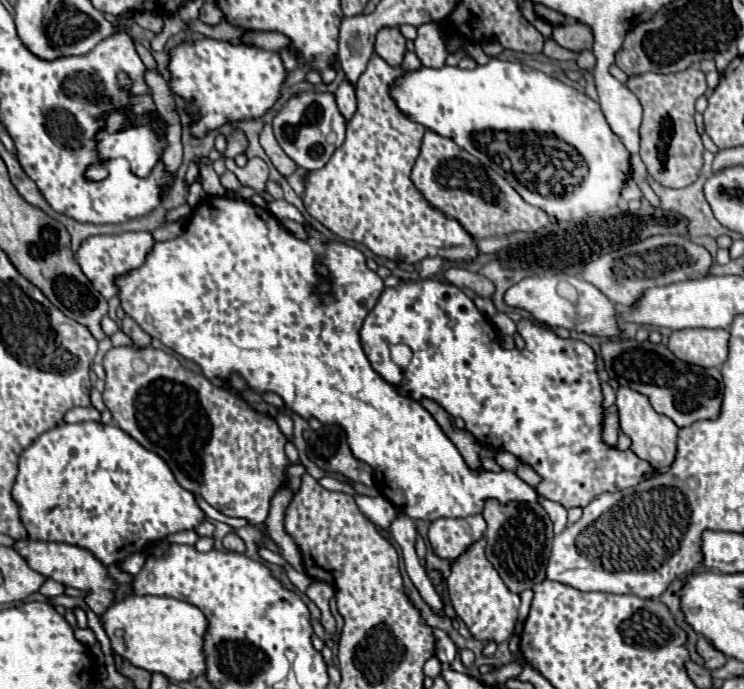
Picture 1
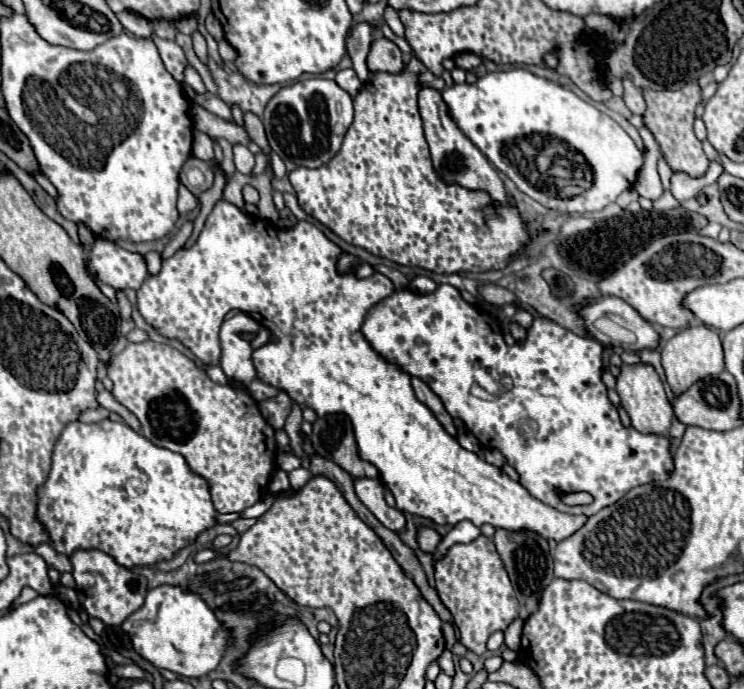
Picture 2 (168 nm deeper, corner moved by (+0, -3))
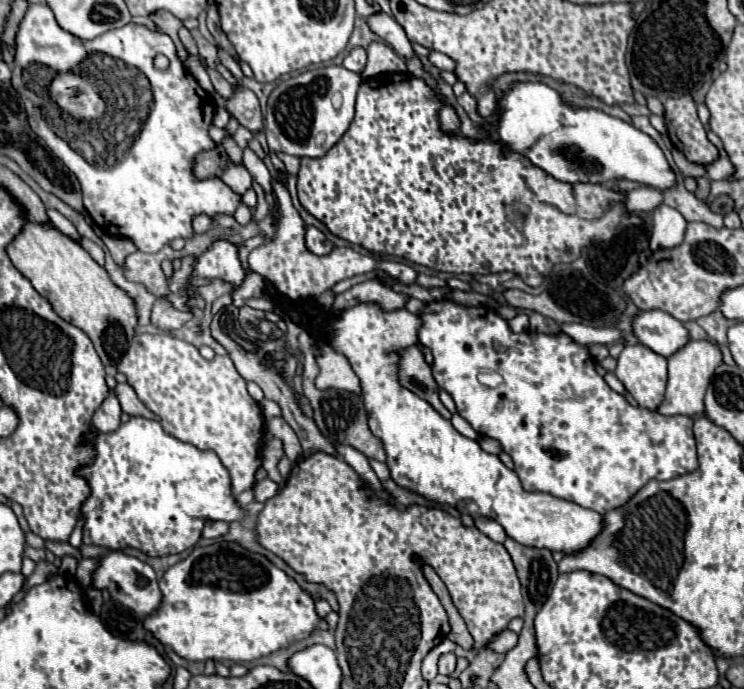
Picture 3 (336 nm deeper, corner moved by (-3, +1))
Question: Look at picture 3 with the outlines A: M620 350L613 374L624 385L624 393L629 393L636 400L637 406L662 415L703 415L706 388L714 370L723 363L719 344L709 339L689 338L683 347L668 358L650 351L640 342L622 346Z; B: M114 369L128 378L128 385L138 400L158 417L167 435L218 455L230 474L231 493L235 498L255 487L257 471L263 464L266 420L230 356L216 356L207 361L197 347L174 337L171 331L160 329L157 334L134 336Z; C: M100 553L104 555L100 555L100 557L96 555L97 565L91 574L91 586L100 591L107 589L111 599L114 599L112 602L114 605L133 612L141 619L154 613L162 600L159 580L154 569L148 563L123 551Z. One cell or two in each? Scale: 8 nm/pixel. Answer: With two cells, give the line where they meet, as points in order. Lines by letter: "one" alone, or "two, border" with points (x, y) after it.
A: two, border (667, 358), (666, 388), (664, 398), (657, 407), (657, 411)
B: one
C: one

